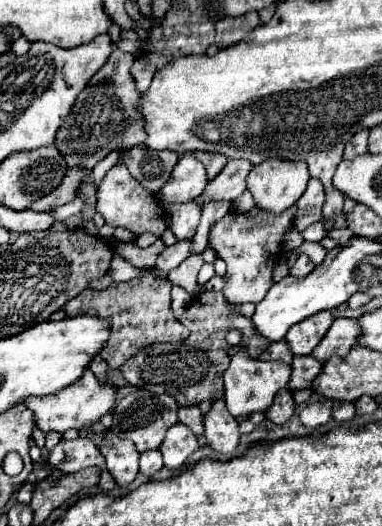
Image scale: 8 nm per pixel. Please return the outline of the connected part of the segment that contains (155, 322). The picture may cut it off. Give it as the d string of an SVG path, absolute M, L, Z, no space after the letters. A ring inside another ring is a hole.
M143 270L139 278L133 278L129 282L113 282L107 290L101 292L85 288L79 296L65 304L65 310L67 316L91 314L107 318L111 322L109 344L101 350L103 360L111 368L121 368L127 358L135 356L145 346L157 342L181 342L189 336L189 330L175 318L171 310L171 282L155 278L151 270Z

